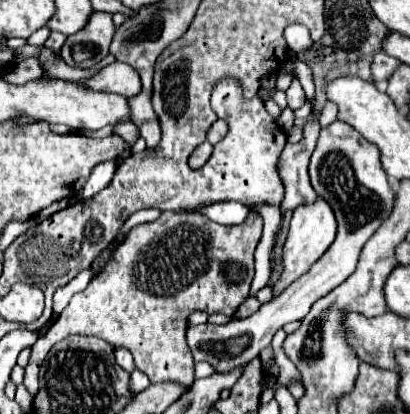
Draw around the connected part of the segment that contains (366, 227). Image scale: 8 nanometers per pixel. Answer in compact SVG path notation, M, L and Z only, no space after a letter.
M334 121L320 129L316 149L310 159L310 181L318 195L322 195L330 207L334 207L338 219L338 239L332 243L330 251L310 267L308 273L298 277L288 285L276 299L262 305L254 315L244 319L232 319L226 325L190 325L186 329L186 343L194 355L194 361L206 361L216 373L228 373L238 367L248 365L260 355L264 347L270 345L274 333L290 321L302 321L310 307L340 283L344 283L358 265L360 251L364 243L376 233L384 219L394 209L394 189L390 189L388 177L380 165L378 147L368 143L362 135L354 131L344 121Z

